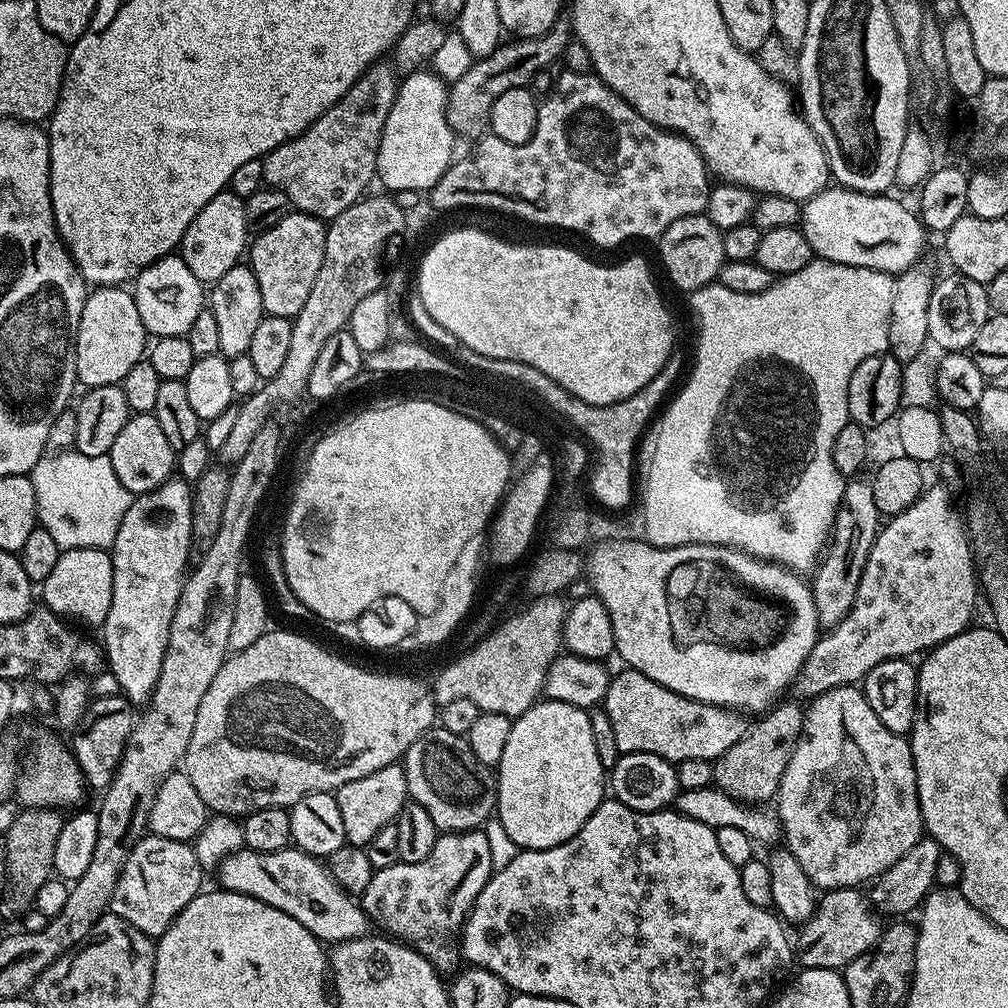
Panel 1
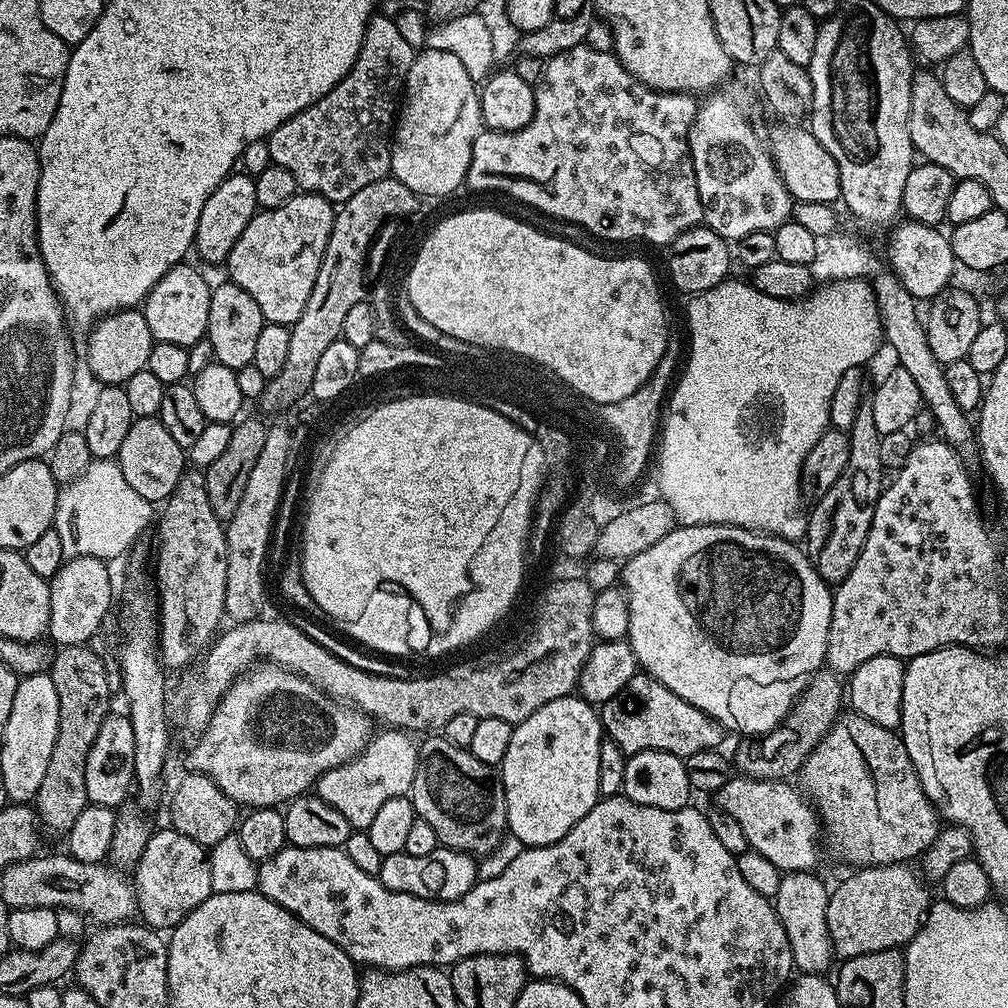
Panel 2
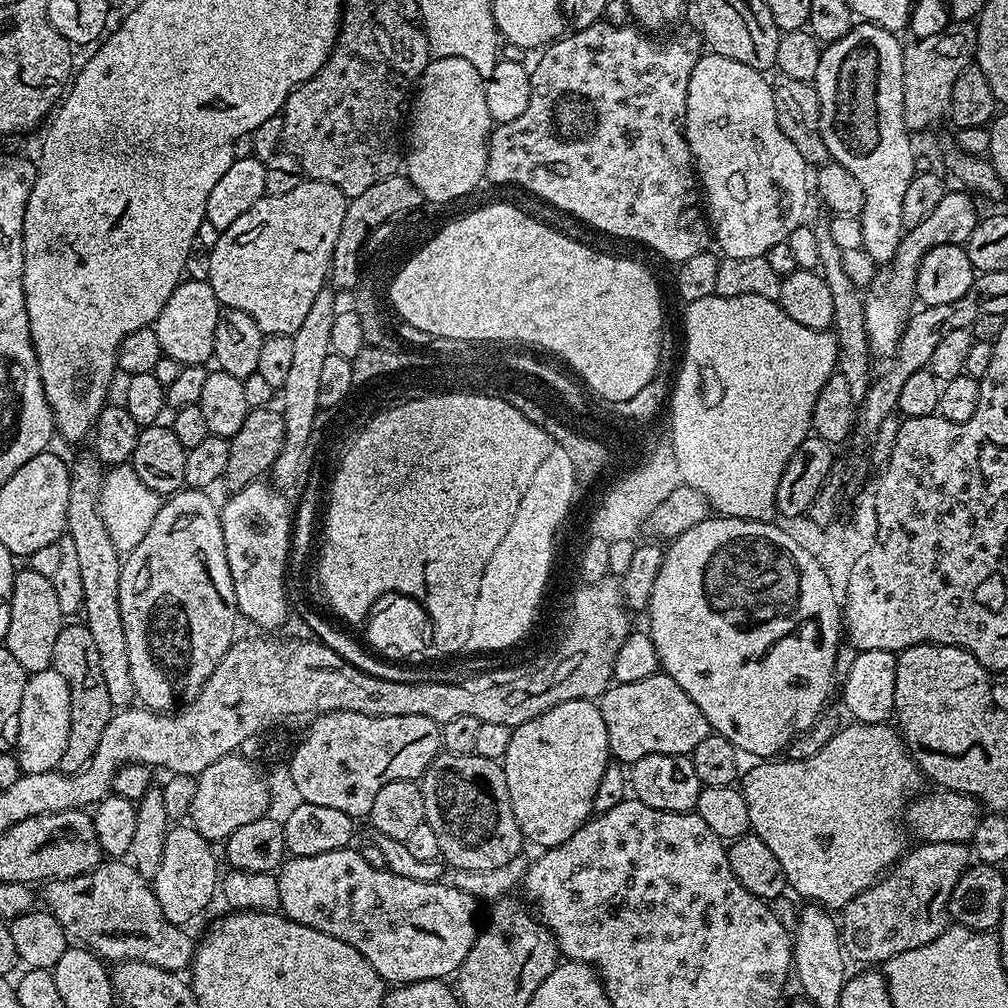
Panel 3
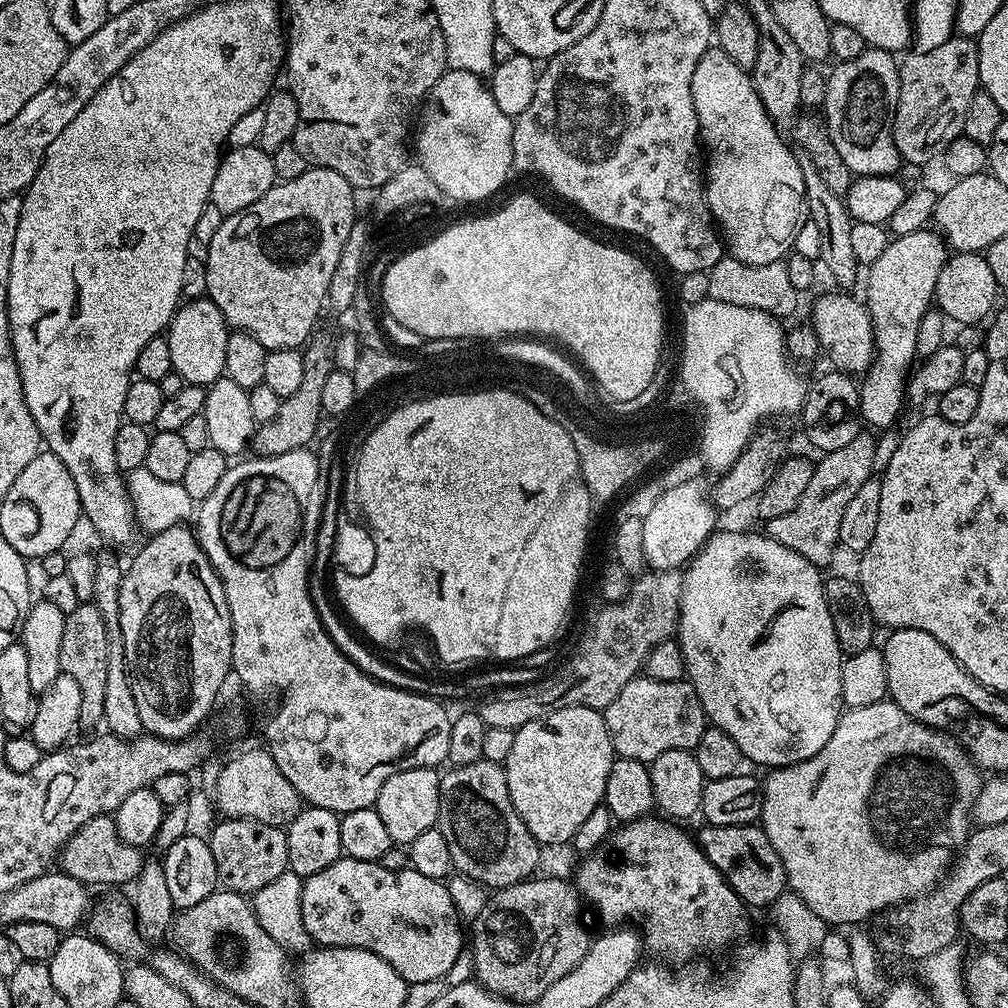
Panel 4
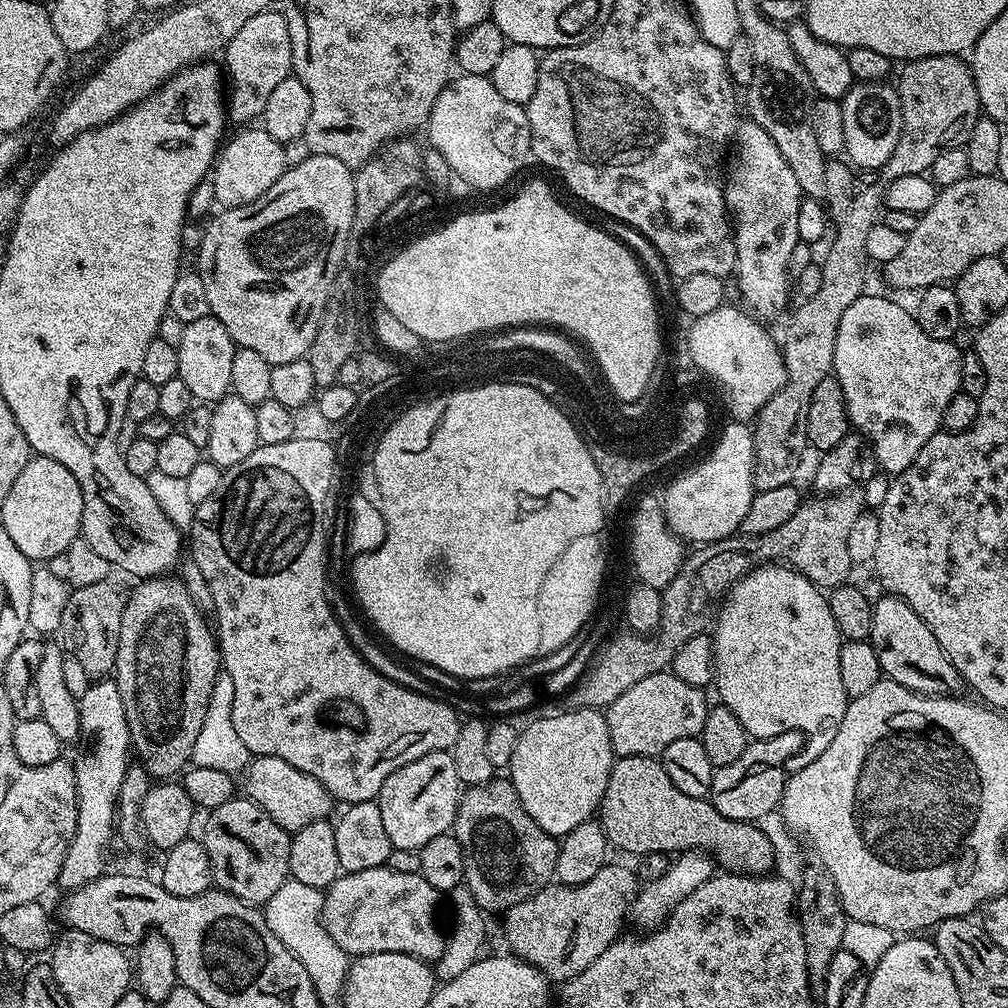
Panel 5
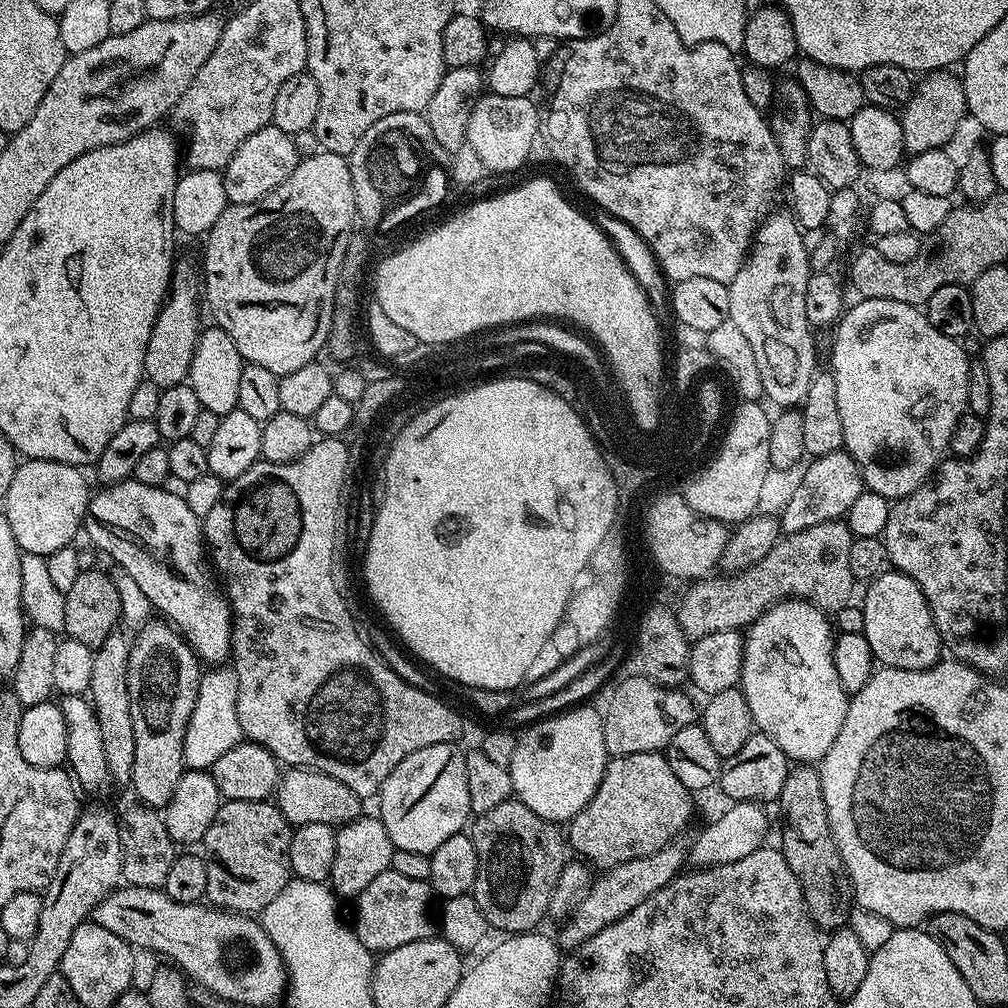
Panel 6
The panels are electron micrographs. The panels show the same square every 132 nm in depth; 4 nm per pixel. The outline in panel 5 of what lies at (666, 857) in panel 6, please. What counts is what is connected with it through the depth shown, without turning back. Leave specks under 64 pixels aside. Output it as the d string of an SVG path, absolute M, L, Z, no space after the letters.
M605 863L604 868L598 870L590 882L582 882L582 886L568 888L553 882L547 888L538 889L529 900L523 900L518 906L508 909L503 920L505 919L504 932L512 947L509 949L527 964L536 965L549 981L563 982L582 974L582 970L586 970L586 966L590 966L590 962L594 962L594 958L598 958L598 954L605 952L621 935L620 927L624 920L626 924L632 904L636 901L638 883L636 884L635 874L620 864L612 863Z

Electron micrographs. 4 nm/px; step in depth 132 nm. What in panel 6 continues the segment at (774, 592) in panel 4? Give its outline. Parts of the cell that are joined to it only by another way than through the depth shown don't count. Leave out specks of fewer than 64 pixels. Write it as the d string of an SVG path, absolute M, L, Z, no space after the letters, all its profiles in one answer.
M795 598L781 600L773 604L771 608L767 608L747 629L744 636L744 657L742 658L742 674L740 675L738 687L744 693L746 706L750 706L752 723L763 735L769 736L783 750L789 761L799 762L801 765L812 766L823 760L825 754L830 750L830 746L834 746L834 742L838 738L838 730L842 730L844 719L846 718L850 696L849 693L845 692L842 682L838 682L838 670L834 670L833 639L834 628L824 609L815 608L809 600L798 600Z

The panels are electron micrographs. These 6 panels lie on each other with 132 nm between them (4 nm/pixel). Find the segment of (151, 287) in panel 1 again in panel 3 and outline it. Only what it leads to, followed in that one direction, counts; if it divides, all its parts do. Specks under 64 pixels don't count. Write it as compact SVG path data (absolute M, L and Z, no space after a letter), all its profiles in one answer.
M181 279L180 285L170 294L166 306L162 306L162 314L158 314L154 325L158 334L158 346L163 355L174 358L185 366L207 365L213 359L214 330L218 330L222 306L207 279L188 279Z

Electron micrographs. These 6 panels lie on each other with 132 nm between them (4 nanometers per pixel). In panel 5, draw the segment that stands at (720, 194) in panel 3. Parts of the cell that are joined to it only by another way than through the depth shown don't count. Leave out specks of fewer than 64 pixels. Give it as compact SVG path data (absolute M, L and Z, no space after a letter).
M745 124L742 135L735 141L734 155L726 168L724 200L734 221L740 296L753 317L769 322L775 316L785 315L780 303L787 298L788 292L790 296L789 264L795 244L801 241L798 206L802 193L798 178L794 178L794 170L790 170L778 146L774 146L774 138L770 138L770 134L766 134L766 130L757 124Z

